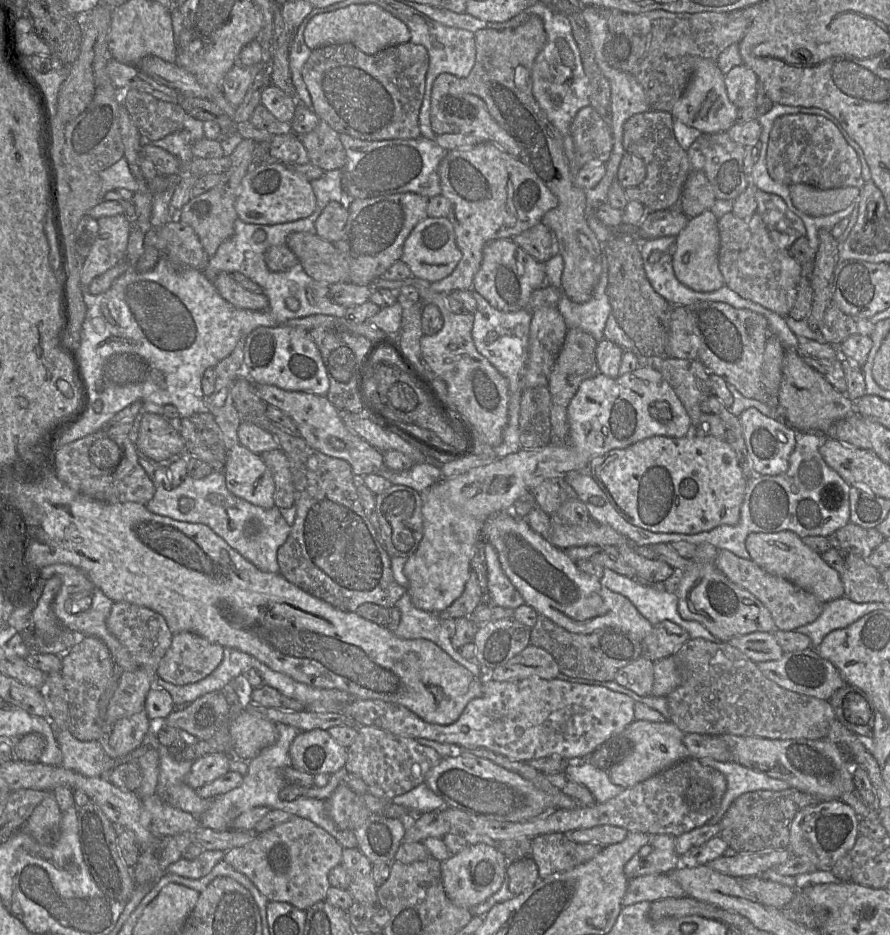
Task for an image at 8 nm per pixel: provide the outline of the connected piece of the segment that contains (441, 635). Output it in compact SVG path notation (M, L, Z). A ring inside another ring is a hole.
M406 591L395 606L401 612L401 620L394 635L401 639L426 639L447 653L455 662L466 668L475 677L480 679L482 672L478 665L464 659L453 646L440 625L440 615L418 609L412 603L410 595Z

